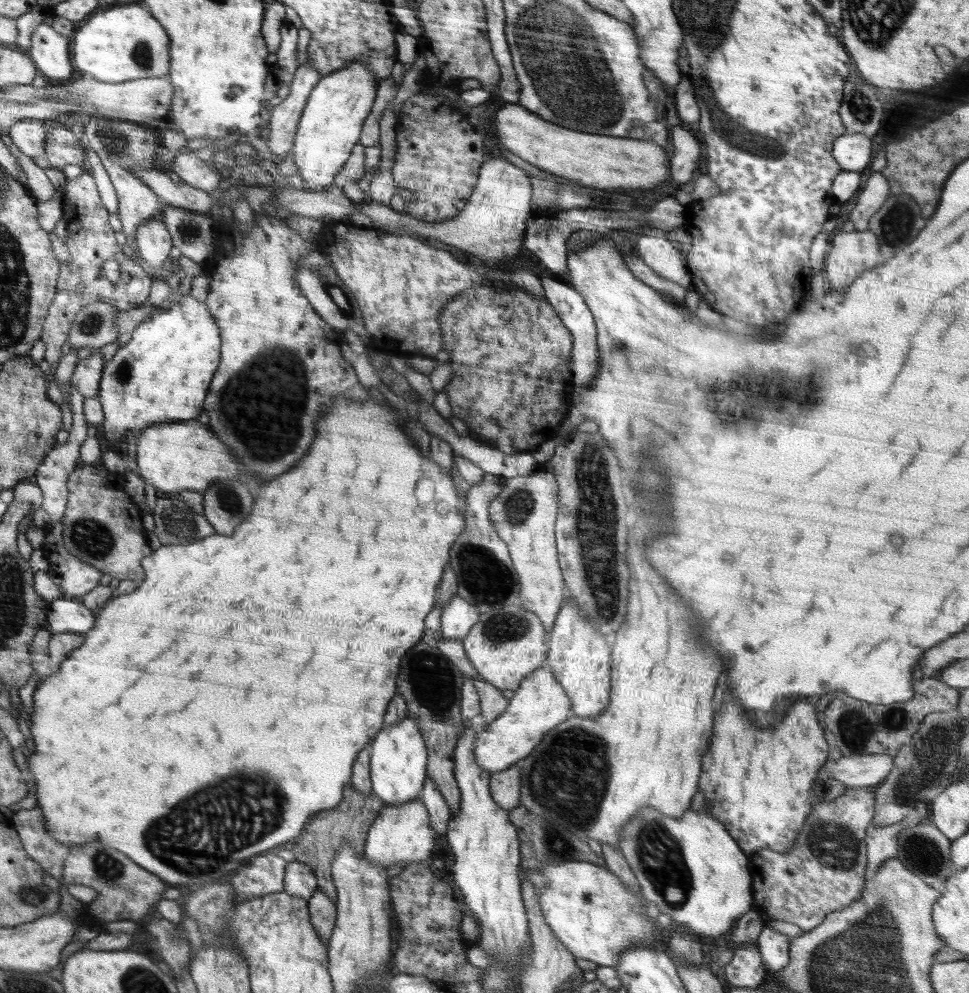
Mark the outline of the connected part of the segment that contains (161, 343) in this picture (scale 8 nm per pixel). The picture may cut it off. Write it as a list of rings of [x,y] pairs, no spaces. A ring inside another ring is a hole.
[[[190,294],[184,295],[180,303],[165,305],[156,315],[139,324],[132,338],[103,366],[98,397],[104,415],[101,422],[104,426],[104,440],[122,450],[128,431],[138,435],[146,427],[160,425],[162,422],[196,420],[202,406],[205,406],[204,396],[208,394],[210,381],[218,368],[220,345],[219,328],[209,307],[205,301],[194,299]]]

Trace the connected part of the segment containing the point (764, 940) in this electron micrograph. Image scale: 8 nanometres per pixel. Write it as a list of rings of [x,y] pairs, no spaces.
[[[762,927],[756,943],[769,973],[784,970],[789,963],[790,939],[786,933],[778,932],[772,927]]]

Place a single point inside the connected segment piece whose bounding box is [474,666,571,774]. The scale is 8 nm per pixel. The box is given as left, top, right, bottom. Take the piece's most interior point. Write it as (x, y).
(540, 704)

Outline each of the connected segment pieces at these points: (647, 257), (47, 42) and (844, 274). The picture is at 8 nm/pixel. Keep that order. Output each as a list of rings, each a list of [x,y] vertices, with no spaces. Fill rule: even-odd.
[[[648,230],[635,238],[636,254],[641,261],[660,276],[687,289],[692,286],[691,276],[682,253],[660,230]]]
[[[41,22],[31,36],[28,54],[50,83],[62,82],[72,76],[72,64],[68,53],[70,40],[53,27]]]
[[[867,229],[834,235],[825,255],[823,273],[827,288],[845,290],[867,270],[876,268],[880,251],[875,234]]]

